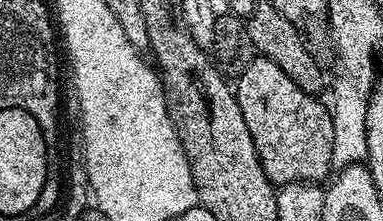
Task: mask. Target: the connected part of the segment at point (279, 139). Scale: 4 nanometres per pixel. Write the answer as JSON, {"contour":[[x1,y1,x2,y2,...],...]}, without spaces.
{"contour":[[255,57,235,79,234,93,238,100,238,108,242,108,242,120,246,120,246,128,250,128,250,140,254,140,254,148,260,157,262,168,273,186,279,188,291,182,323,183,333,173,334,163,334,124,332,112,327,105,323,106,317,95,302,92,278,64,269,58]]}

